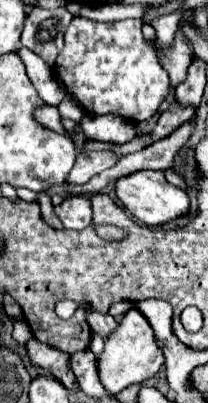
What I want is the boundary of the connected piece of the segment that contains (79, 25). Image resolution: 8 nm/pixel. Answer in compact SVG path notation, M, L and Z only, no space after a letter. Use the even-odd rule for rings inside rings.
M74 17L64 33L64 49L56 59L56 75L66 93L88 113L116 113L130 121L150 119L168 93L168 73L154 47L142 35L140 19L98 23Z

